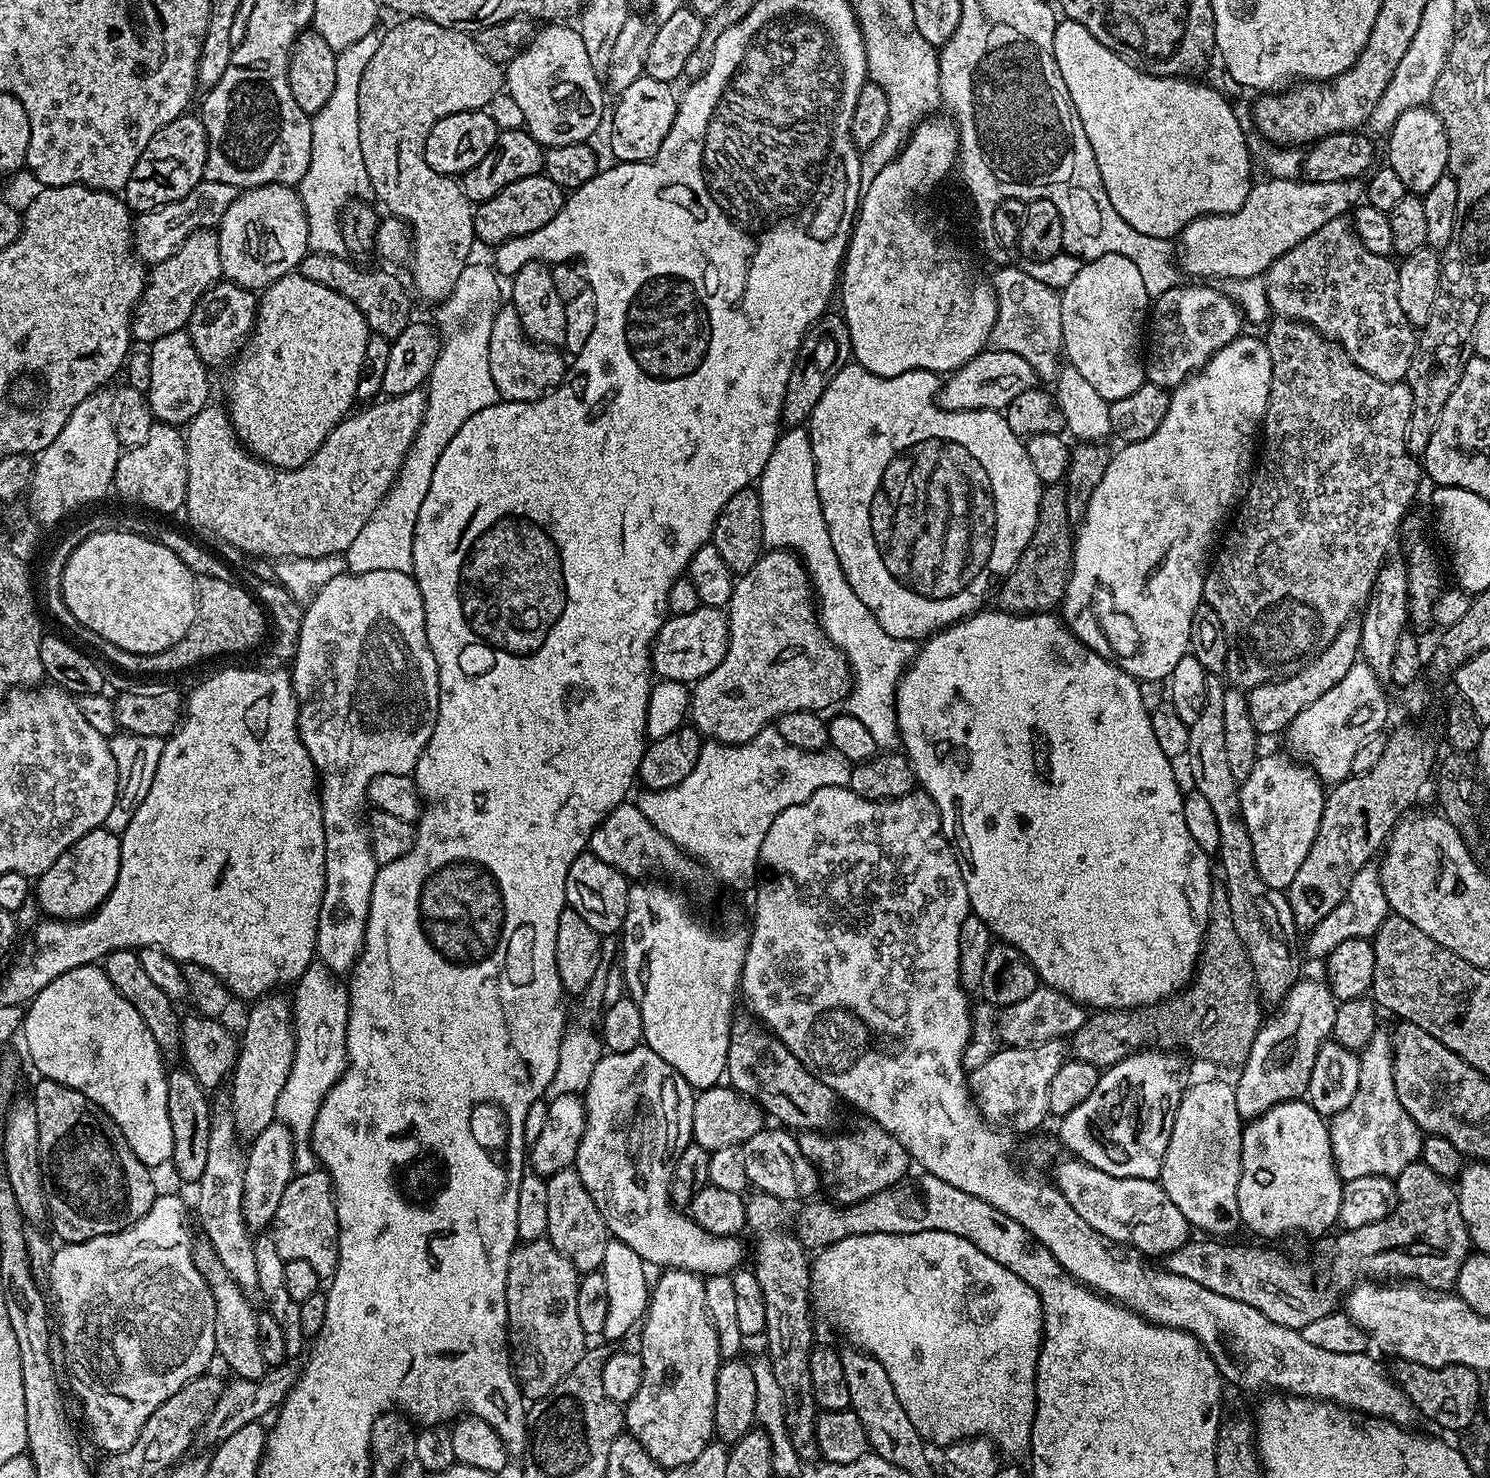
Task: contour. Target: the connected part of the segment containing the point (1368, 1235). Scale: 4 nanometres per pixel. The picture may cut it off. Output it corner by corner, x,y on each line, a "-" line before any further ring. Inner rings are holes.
1417,1162
1406,1166
1406,1170
1402,1170
1402,1174
1395,1177
1396,1198
1392,1213
1385,1220
1374,1222
1370,1226
1362,1226
1361,1228
1353,1228
1351,1230
1341,1231
1340,1237
1332,1244
1333,1256
1326,1249
1320,1248
1313,1254
1309,1260
1292,1261
1290,1257
1283,1256
1280,1252
1275,1252
1272,1248
1247,1248
1244,1244
1228,1244
1232,1242
1221,1242
1216,1238
1200,1238
1204,1240
1189,1239
1188,1243
1183,1244
1178,1250
1174,1250
1168,1256
1163,1257
1163,1267
1174,1274
1182,1274
1182,1278
1190,1278
1190,1282
1198,1282
1198,1286
1206,1286
1206,1290
1214,1290
1214,1294
1222,1294
1225,1298
1234,1298
1238,1302
1246,1302
1246,1306
1254,1306
1254,1310
1258,1310
1262,1314
1266,1314
1266,1318
1270,1318
1270,1322
1278,1322
1278,1326
1286,1326
1287,1328
1295,1328
1297,1330
1310,1326
1310,1322
1316,1321
1317,1318
1326,1318
1326,1314
1337,1311
1339,1302
1342,1297
1349,1291
1348,1284
1348,1268
1352,1272
1365,1272
1365,1277
1375,1278
1377,1281
1384,1282
1387,1276
1413,1276
1413,1281
1419,1282
1428,1290
1448,1290
1453,1287
1458,1278
1458,1274
1462,1270
1462,1262
1466,1262
1466,1258
1470,1254
1470,1241
1468,1238
1468,1227
1460,1213
1460,1197
1457,1189
1453,1187
1447,1180
1443,1180
1438,1174
1434,1174
1434,1170
1430,1170
1430,1166
1426,1166
1423,1162

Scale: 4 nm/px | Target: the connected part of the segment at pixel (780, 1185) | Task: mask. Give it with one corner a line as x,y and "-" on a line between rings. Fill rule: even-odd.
765,1126
760,1129
758,1134
754,1134
742,1145
742,1155
746,1178
753,1189
761,1193
773,1195
774,1198
783,1202
790,1200
807,1201
816,1192
818,1188
818,1173
802,1154
799,1139
791,1131
785,1130
780,1126
-
808,1196
808,1197
807,1197

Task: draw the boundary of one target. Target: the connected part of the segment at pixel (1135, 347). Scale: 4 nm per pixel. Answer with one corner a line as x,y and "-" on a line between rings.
1103,254
1081,263
1078,274
1059,293
1059,298
1062,310
1060,343
1063,355
1066,360
1068,358
1067,363
1110,402
1126,398
1126,394
1134,394
1138,386
1146,383
1142,345
1146,340
1146,321
1150,315
1150,297
1138,267
1122,254

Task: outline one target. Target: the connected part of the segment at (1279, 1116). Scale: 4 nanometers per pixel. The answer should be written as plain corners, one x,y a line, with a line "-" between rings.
1303,1099
1286,1100
1283,1104
1274,1106
1268,1112
1263,1112
1245,1127
1242,1138
1242,1154
1240,1155
1240,1177
1238,1178
1238,1210
1240,1211
1241,1225
1260,1236
1284,1236
1287,1232
1309,1232
1312,1236
1320,1236
1327,1228
1337,1227
1338,1206
1342,1206
1344,1184
1336,1172
1336,1163
1332,1157
1332,1143
1328,1133
1328,1124
1325,1117
1320,1116
1312,1109
1311,1103

